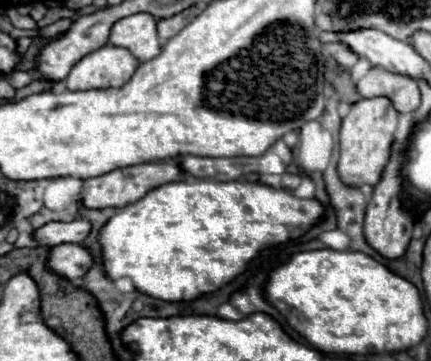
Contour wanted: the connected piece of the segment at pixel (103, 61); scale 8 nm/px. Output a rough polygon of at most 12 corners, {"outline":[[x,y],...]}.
{"outline":[[106,44],[74,64],[68,90],[118,88],[138,60]]}

